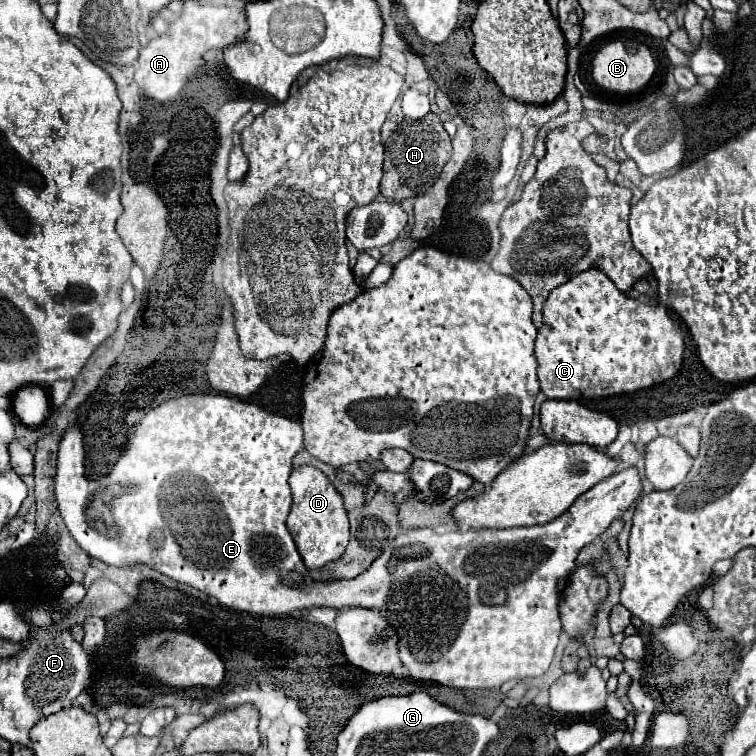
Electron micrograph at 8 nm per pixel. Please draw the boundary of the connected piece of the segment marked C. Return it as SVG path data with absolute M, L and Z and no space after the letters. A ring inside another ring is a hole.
M589 269L553 289L543 305L543 325L537 331L537 379L547 399L597 399L639 391L671 379L683 363L683 337L665 307L621 293L599 269Z

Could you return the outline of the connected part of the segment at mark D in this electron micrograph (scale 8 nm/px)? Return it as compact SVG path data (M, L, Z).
M297 467L289 477L293 491L293 505L287 517L287 529L301 553L307 569L319 569L329 561L343 555L349 543L349 519L343 507L341 493L331 485L331 481L315 467Z

